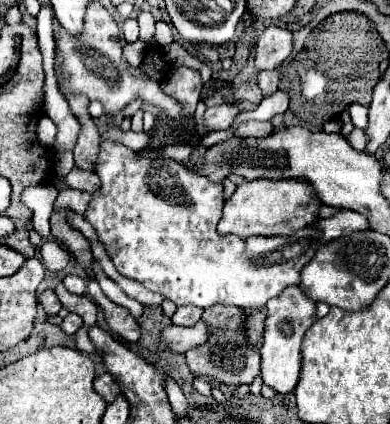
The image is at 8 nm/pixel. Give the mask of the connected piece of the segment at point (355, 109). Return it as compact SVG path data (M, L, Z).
M351 103L349 105L349 117L351 117L351 123L355 127L365 129L365 125L367 125L367 107L359 105L359 103Z

